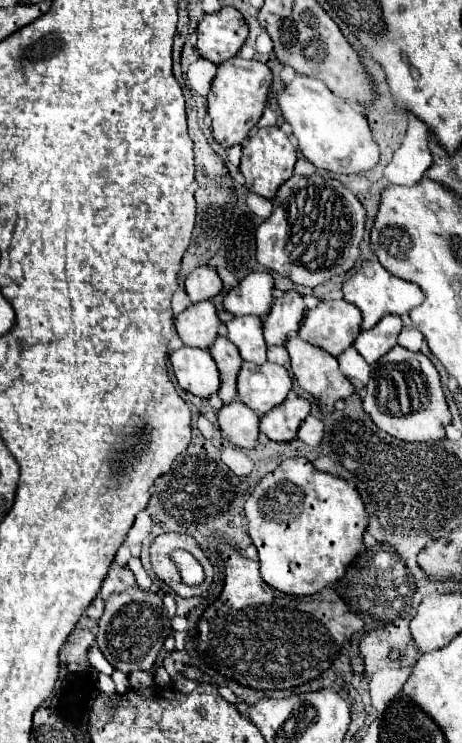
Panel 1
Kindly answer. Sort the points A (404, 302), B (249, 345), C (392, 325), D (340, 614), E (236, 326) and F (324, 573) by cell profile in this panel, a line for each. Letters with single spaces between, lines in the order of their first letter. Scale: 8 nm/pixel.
A
B E
C
D
F

